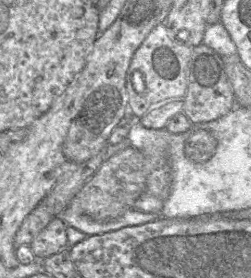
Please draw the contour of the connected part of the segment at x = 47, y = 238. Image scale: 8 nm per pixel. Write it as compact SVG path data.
M54 217L33 239L30 247L37 259L44 260L68 247L66 227L60 217Z

